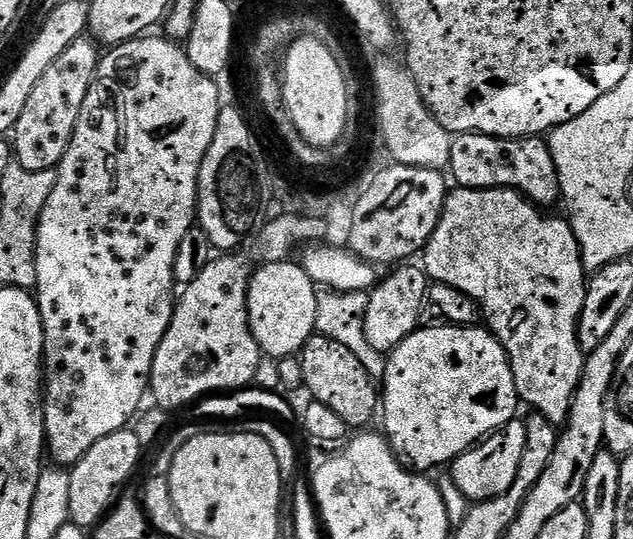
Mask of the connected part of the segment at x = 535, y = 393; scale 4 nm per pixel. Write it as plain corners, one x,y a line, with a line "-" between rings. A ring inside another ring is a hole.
453,188
445,195
445,207
441,213
439,224
431,236
431,240
426,244
423,251
423,269
433,282
442,282
451,288
459,288
471,300
475,300
481,309
481,317
484,325
490,334
494,334
505,349
505,354
511,364
511,372
515,380
517,397
522,403
525,402
530,407
530,411
543,415
554,424
564,424
569,420
569,409
573,404
573,398
577,394
579,382
583,376
585,368
586,351
581,348
581,336
579,327
581,325
581,313
585,303
585,293
587,291
587,271
585,261
581,258
581,249
577,243
577,238
573,235
573,227
564,217
548,218
546,211
542,207
530,202
524,194
517,190
504,190
503,188
491,188
490,190
476,190
475,188

